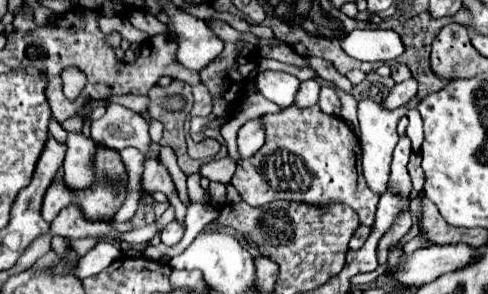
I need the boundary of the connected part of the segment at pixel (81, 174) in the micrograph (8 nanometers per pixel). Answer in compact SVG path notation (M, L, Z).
M68 133L66 143L66 159L64 159L64 183L70 187L70 191L84 191L86 187L92 187L96 183L96 171L94 171L94 155L96 145L92 139L80 133Z

